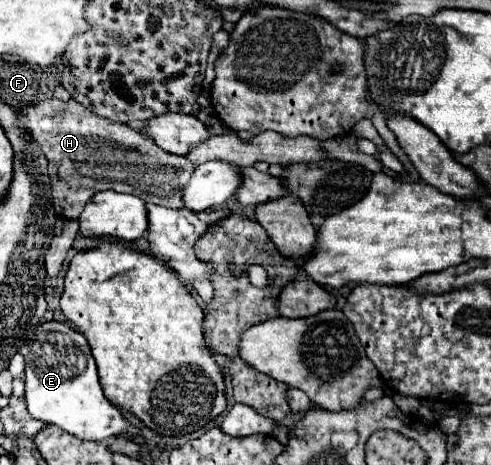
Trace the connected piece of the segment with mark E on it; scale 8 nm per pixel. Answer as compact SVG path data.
M40 323L32 337L20 347L20 353L26 363L24 397L32 417L52 423L78 439L106 439L130 431L122 413L102 393L86 337L68 323Z

